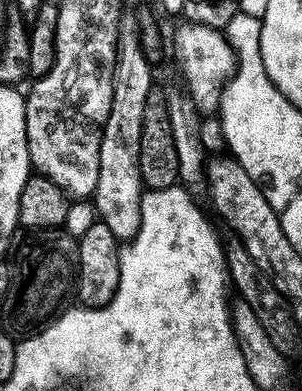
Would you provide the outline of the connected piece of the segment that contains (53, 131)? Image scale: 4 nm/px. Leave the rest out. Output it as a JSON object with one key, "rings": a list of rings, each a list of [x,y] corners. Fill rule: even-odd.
{"rings":[[[26,105],[28,161],[39,173],[54,180],[73,199],[95,195],[98,184],[101,126],[84,126],[84,140],[62,140],[62,126],[56,110],[35,110]],[[76,197],[76,198],[75,198]]]}

